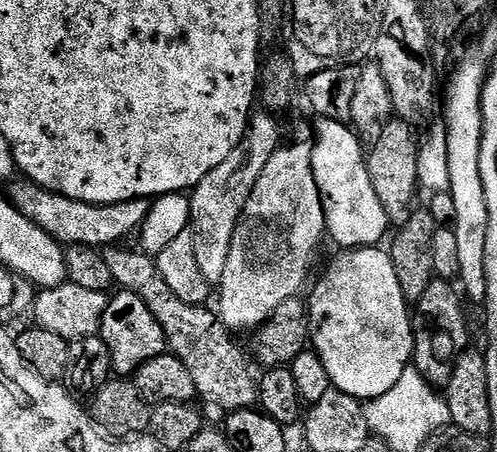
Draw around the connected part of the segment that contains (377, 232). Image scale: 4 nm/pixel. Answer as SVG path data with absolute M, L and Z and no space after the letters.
M326 135L318 144L313 144L310 153L312 173L321 196L321 218L324 220L324 231L325 234L327 231L342 249L372 247L381 244L381 239L386 235L384 216L365 215L362 212L362 206L366 203L366 194L369 196L374 187L367 171L367 160L353 159L350 156L357 143L358 139L354 135L344 136L342 143L337 143L332 136Z

